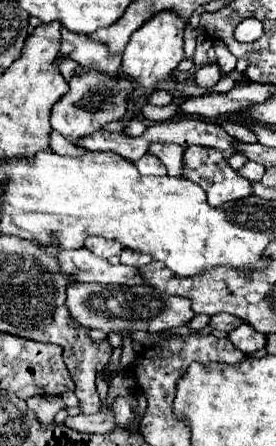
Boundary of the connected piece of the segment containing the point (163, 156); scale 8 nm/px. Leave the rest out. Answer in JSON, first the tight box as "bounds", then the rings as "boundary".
{"bounds":[148,143,184,177],"boundary":[[[154,143],[152,147],[148,147],[148,151],[156,157],[160,157],[160,161],[166,165],[170,177],[180,177],[182,175],[184,147],[174,145],[174,143]]]}

